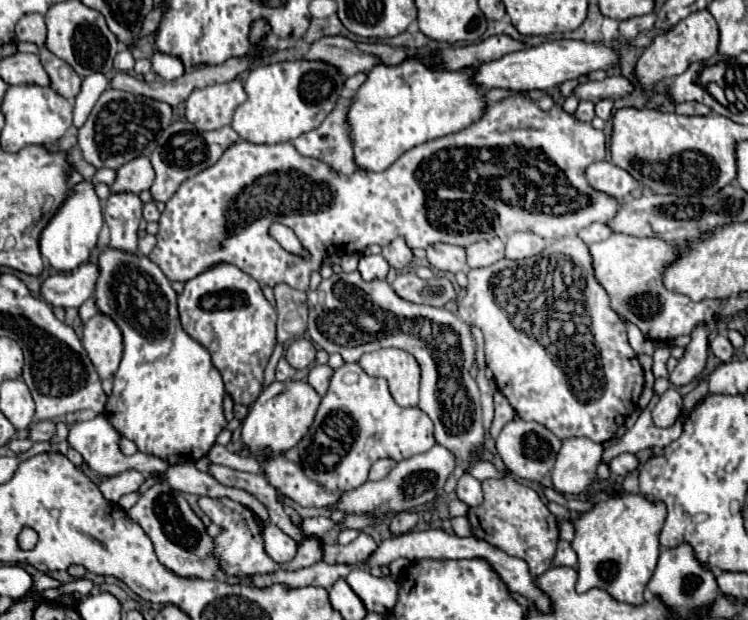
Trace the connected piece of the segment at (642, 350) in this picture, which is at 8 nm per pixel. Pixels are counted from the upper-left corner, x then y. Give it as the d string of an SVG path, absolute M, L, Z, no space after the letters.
M628 325L628 341L630 347L638 353L638 355L652 355L654 353L654 343L648 341L640 329L636 329L636 325Z

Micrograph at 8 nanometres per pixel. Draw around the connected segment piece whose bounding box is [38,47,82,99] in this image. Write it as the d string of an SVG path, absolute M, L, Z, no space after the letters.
M46 47L40 49L38 57L40 57L44 69L50 75L52 89L66 99L76 97L78 91L80 91L80 83L82 83L82 79L76 75L76 71L66 61L62 61L54 53L50 53Z

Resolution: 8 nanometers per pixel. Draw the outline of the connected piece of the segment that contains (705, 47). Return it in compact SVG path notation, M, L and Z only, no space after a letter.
M706 9L700 13L692 13L684 21L674 25L668 33L654 37L654 41L648 45L648 49L644 49L644 53L640 55L636 69L634 69L636 83L646 93L652 93L654 87L662 79L670 79L670 77L684 73L692 63L706 61L712 55L716 55L716 51L718 51L718 25L716 25L716 21L712 21L712 15Z

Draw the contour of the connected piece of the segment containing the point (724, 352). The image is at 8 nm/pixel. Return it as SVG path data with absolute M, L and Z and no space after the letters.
M718 333L710 339L710 353L714 353L720 361L730 361L732 359L732 345L724 333Z

